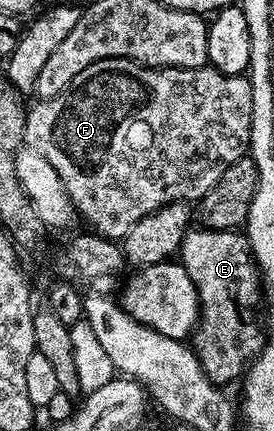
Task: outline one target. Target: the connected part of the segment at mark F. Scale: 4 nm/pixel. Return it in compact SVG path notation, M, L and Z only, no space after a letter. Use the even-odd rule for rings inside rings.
M104 58L88 67L82 68L76 75L67 89L52 97L45 97L43 100L36 100L36 103L29 105L26 110L26 132L24 133L24 146L27 149L38 152L58 172L66 192L72 198L72 208L77 215L80 214L93 226L91 228L97 235L107 239L120 240L126 232L142 216L154 212L163 206L169 206L171 202L183 202L185 204L195 203L214 184L218 184L218 176L230 168L230 164L241 161L252 142L252 118L256 114L254 108L254 96L252 95L252 84L247 77L238 74L223 74L221 70L211 65L198 67L196 70L180 69L178 67L162 67L156 69L150 66L140 65L128 58ZM119 170L156 170L156 174L116 174Z

